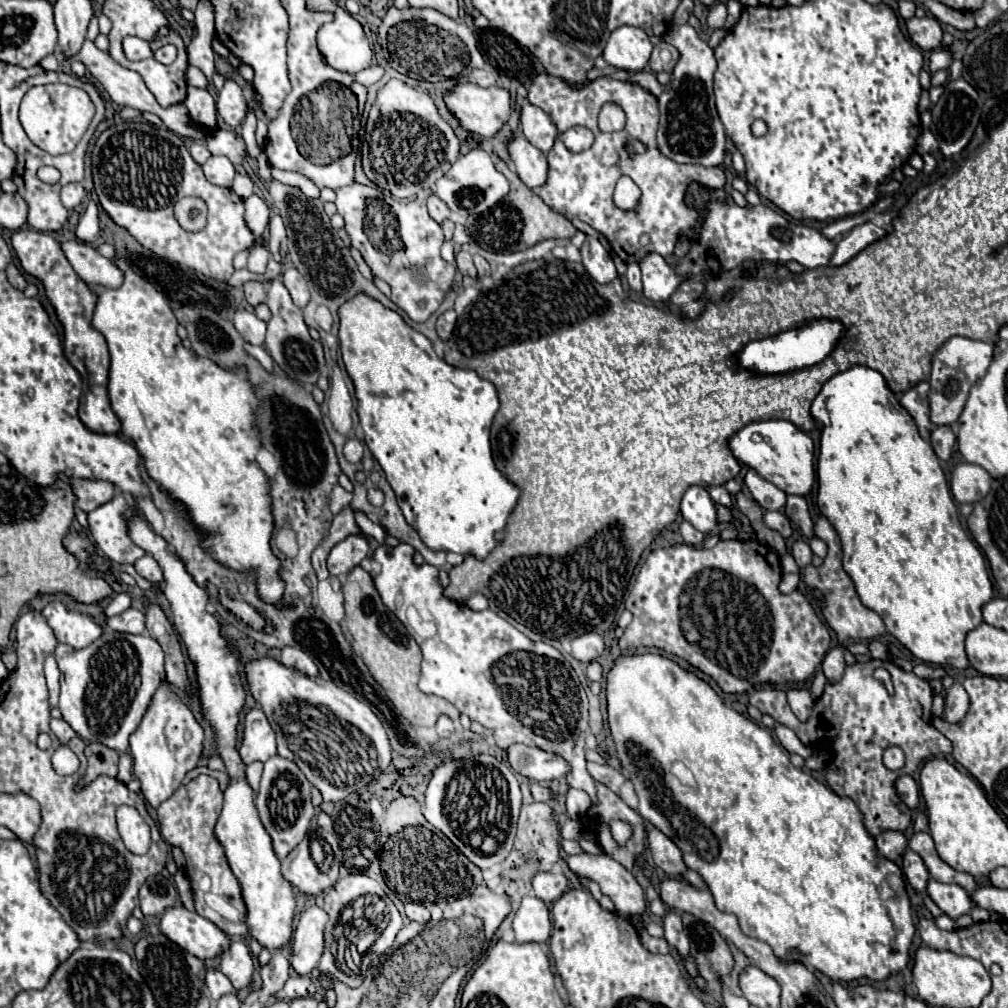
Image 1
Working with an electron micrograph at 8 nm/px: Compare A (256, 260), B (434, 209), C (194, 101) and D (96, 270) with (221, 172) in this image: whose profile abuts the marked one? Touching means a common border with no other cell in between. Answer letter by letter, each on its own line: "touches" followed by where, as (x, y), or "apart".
A: apart
B: apart
C: apart
D: apart

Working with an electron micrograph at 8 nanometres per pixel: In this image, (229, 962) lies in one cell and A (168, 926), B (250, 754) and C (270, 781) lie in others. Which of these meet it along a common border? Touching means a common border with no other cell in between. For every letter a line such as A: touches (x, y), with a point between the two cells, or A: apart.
A: touches (224, 950)
B: apart
C: apart

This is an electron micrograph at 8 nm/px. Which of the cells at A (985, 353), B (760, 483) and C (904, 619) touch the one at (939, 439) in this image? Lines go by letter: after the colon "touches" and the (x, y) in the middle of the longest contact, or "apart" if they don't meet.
A: touches (943, 425)
B: apart
C: touches (934, 453)

